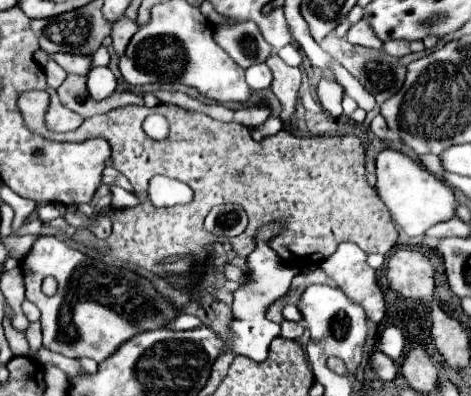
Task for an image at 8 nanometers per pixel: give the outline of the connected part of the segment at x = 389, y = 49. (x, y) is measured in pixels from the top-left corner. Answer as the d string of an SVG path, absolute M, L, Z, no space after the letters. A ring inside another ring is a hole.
M389 40L389 42L383 44L383 50L385 50L387 54L391 54L391 56L401 58L401 56L405 56L405 54L425 50L425 46L423 46L421 40L417 40L417 42L409 42L409 40Z

